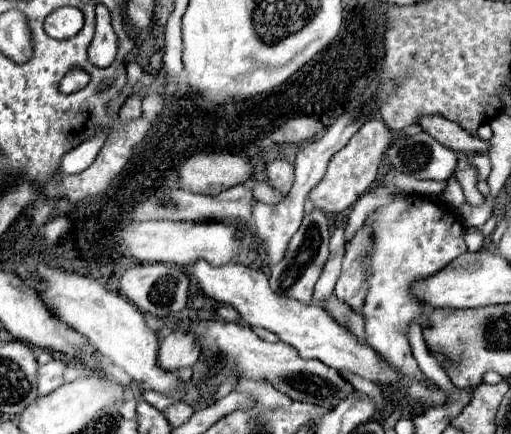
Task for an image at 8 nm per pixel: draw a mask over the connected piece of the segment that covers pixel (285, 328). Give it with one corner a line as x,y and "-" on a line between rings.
199,260
197,264
187,266
187,274
197,278
199,288
213,300
223,302
233,306
239,316
249,324
249,326
259,326
265,330
271,330
273,334
279,336
281,342
293,346
303,358
315,358
321,360
323,364
339,370
339,372
349,372
349,374
359,374
365,380
371,380
375,384
385,384
385,386
397,386
405,390
413,400
429,404
429,406
439,406
445,404
447,394
439,386
429,386
427,382
419,382
415,378
405,378
399,372
395,372
385,358
369,348
369,344
359,342
353,332
349,332
345,326
341,326
323,306
315,304
305,304
287,296
281,296
269,288
269,280
265,272
257,272
251,266
239,266
239,264
225,264
225,266
209,266
205,260

